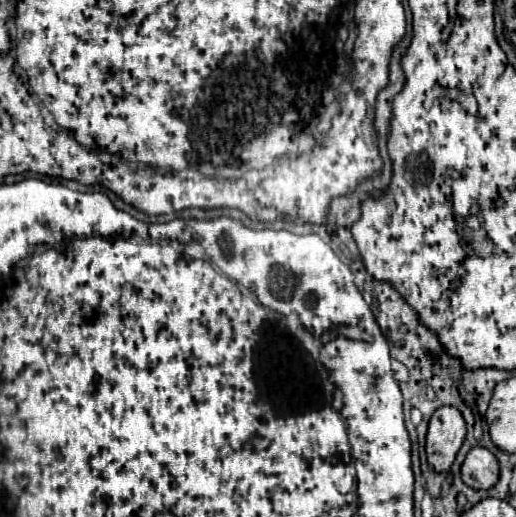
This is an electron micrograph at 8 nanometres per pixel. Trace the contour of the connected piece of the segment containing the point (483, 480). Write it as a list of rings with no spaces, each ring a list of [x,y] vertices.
[[[475,447],[467,453],[461,465],[463,483],[473,489],[491,489],[499,479],[499,463],[485,447]]]

